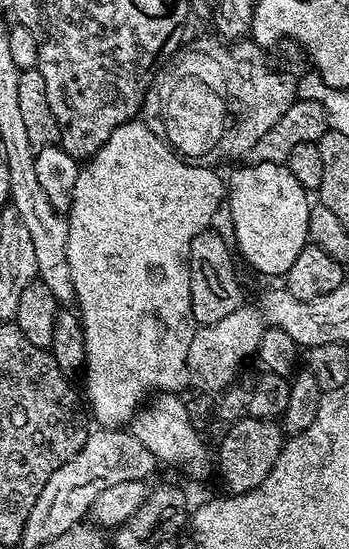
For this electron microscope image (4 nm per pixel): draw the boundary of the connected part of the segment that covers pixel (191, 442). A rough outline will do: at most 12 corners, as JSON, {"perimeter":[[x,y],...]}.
{"perimeter":[[174,391],[138,410],[130,431],[155,460],[200,475],[208,449]]}

